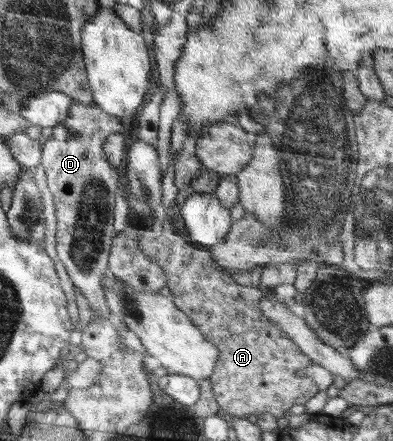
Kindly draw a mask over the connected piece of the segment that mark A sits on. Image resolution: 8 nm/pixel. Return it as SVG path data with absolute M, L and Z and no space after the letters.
M162 213L157 215L150 229L140 229L140 234L141 250L166 274L166 286L172 291L170 299L219 348L219 358L215 361L214 371L209 377L219 407L236 418L266 413L280 418L293 405L305 404L319 392L318 384L311 376L306 375L306 369L312 363L310 356L304 355L298 344L277 325L270 324L264 311L259 308L259 301L266 294L274 295L271 289L236 283L228 272L223 272L217 266L210 251L200 249L195 243L190 243L177 234L170 220Z

